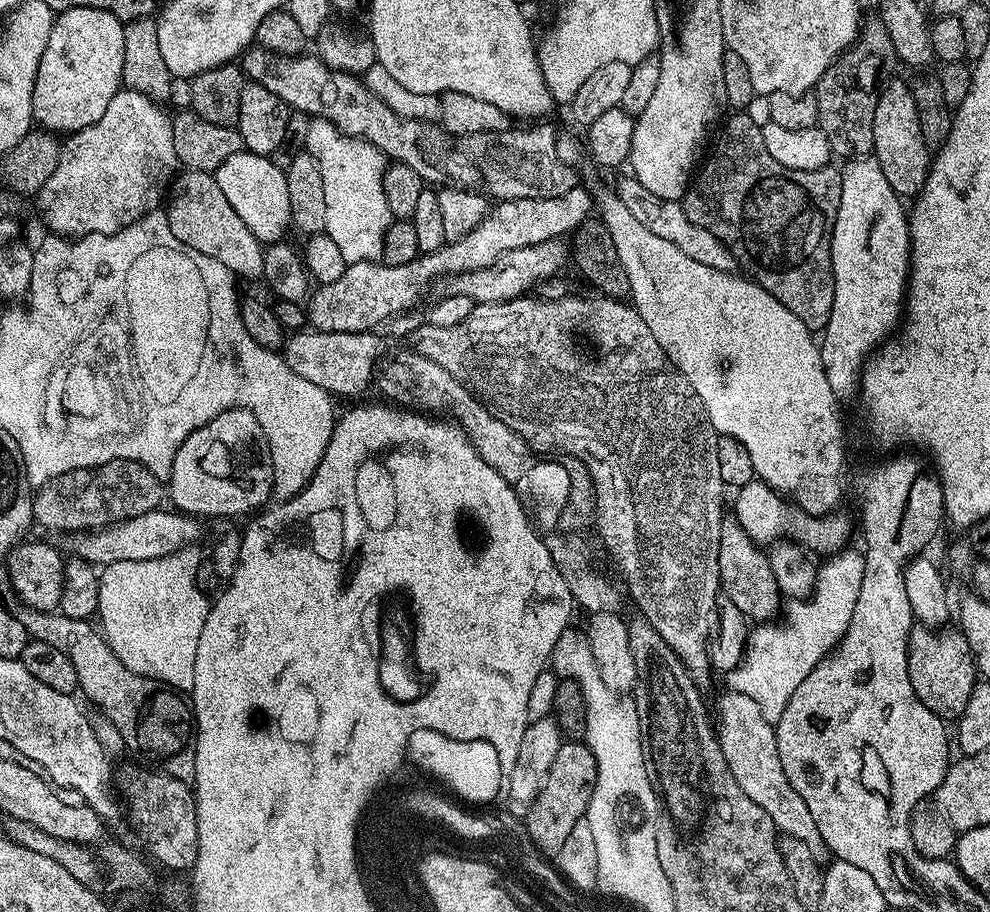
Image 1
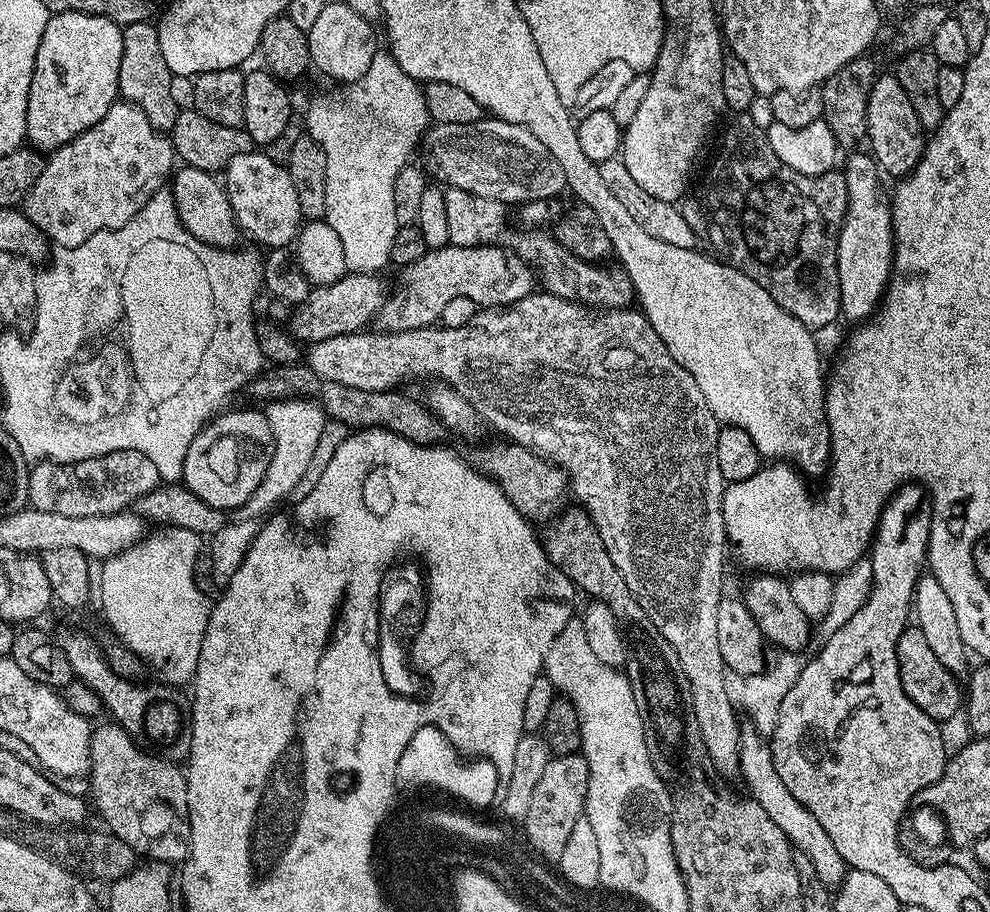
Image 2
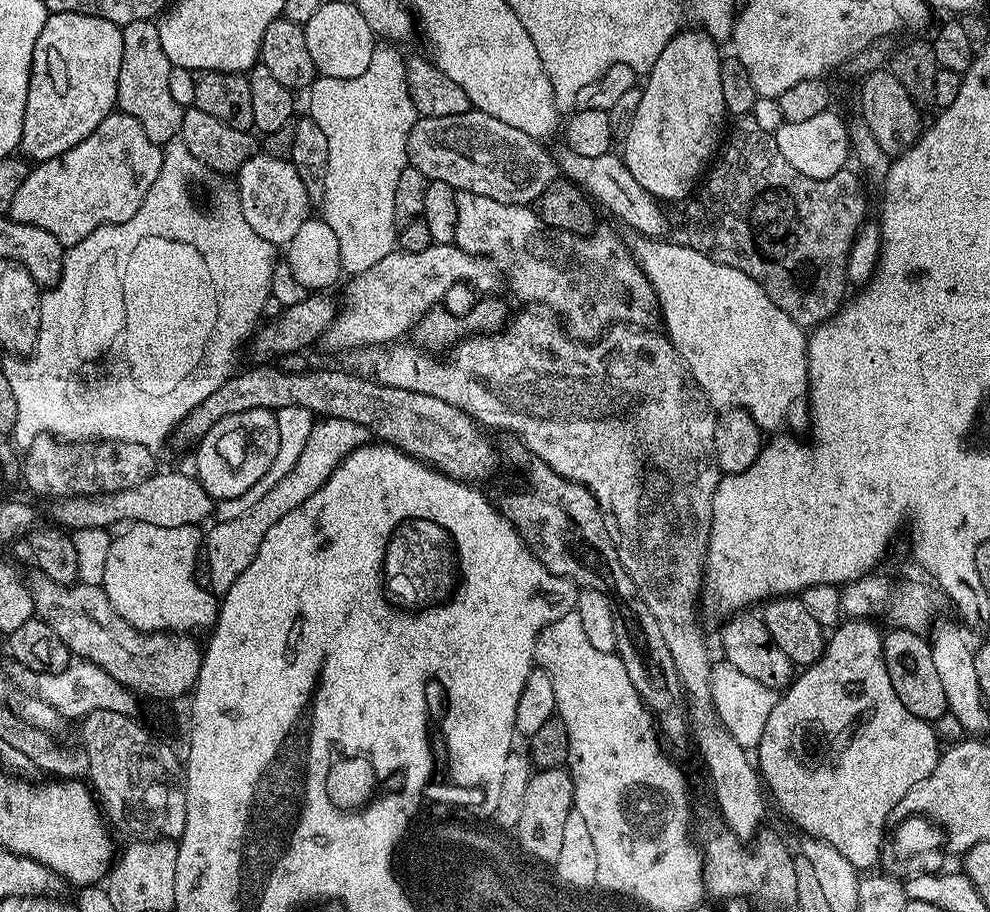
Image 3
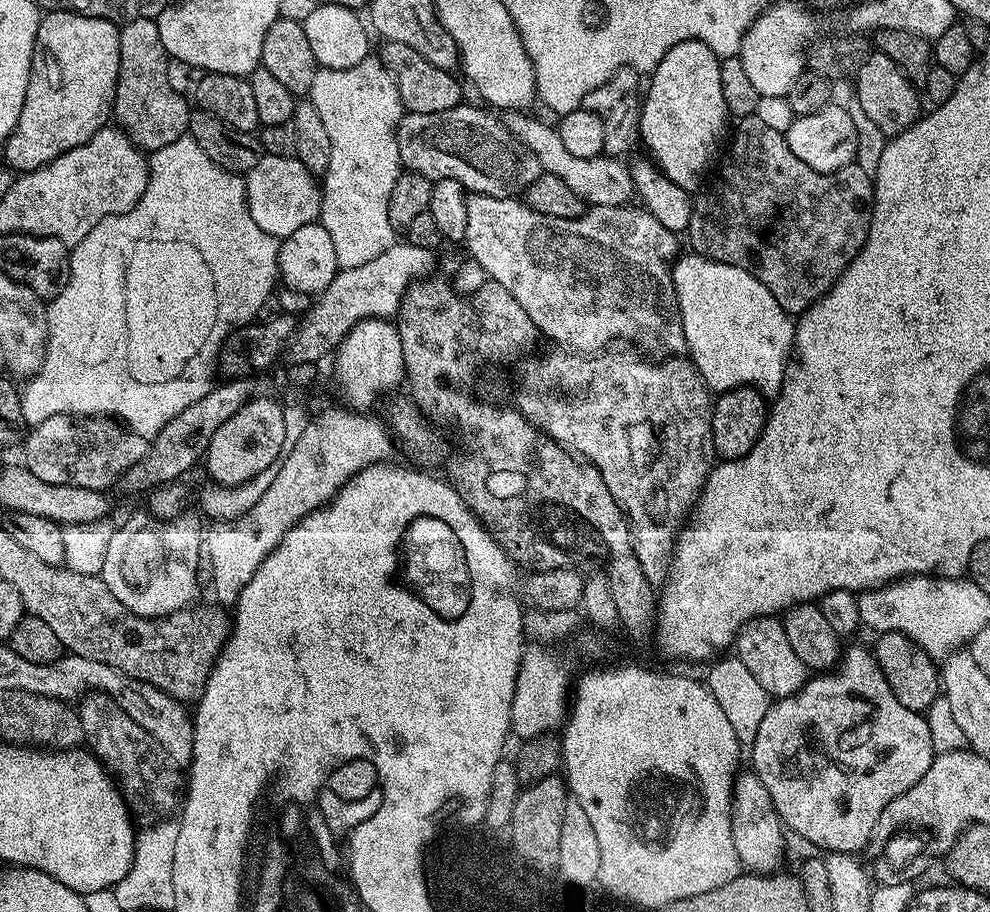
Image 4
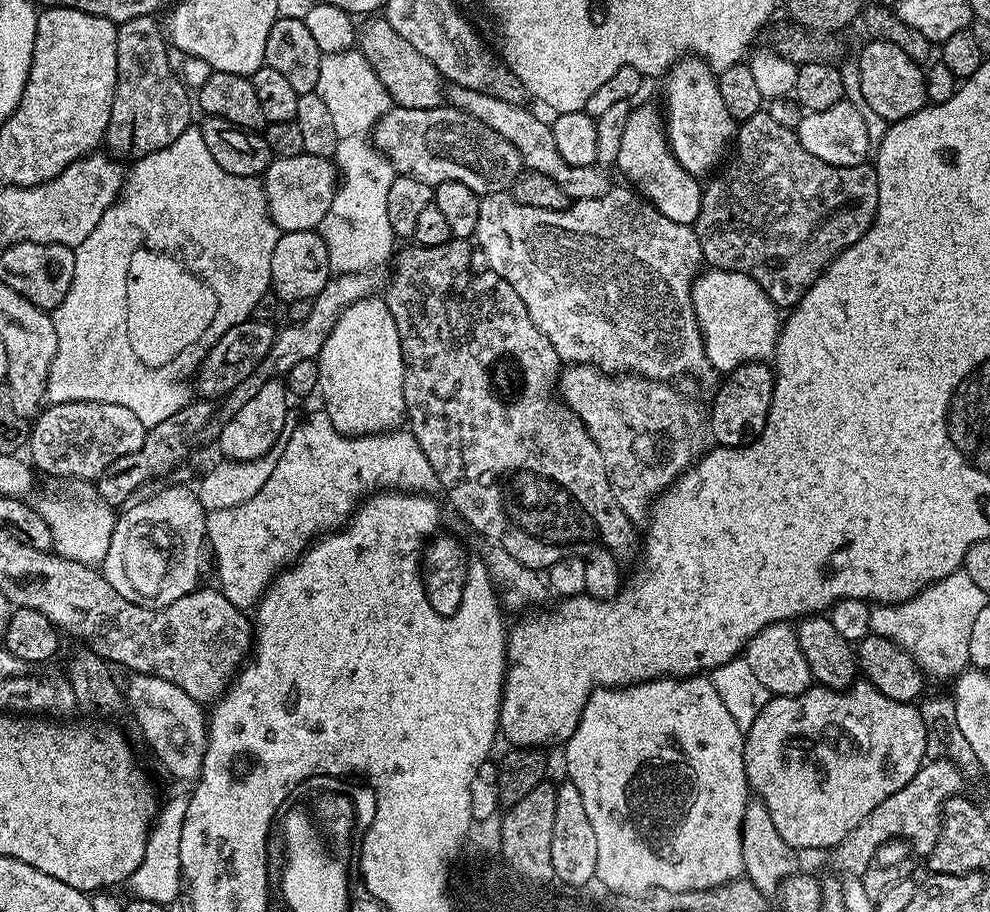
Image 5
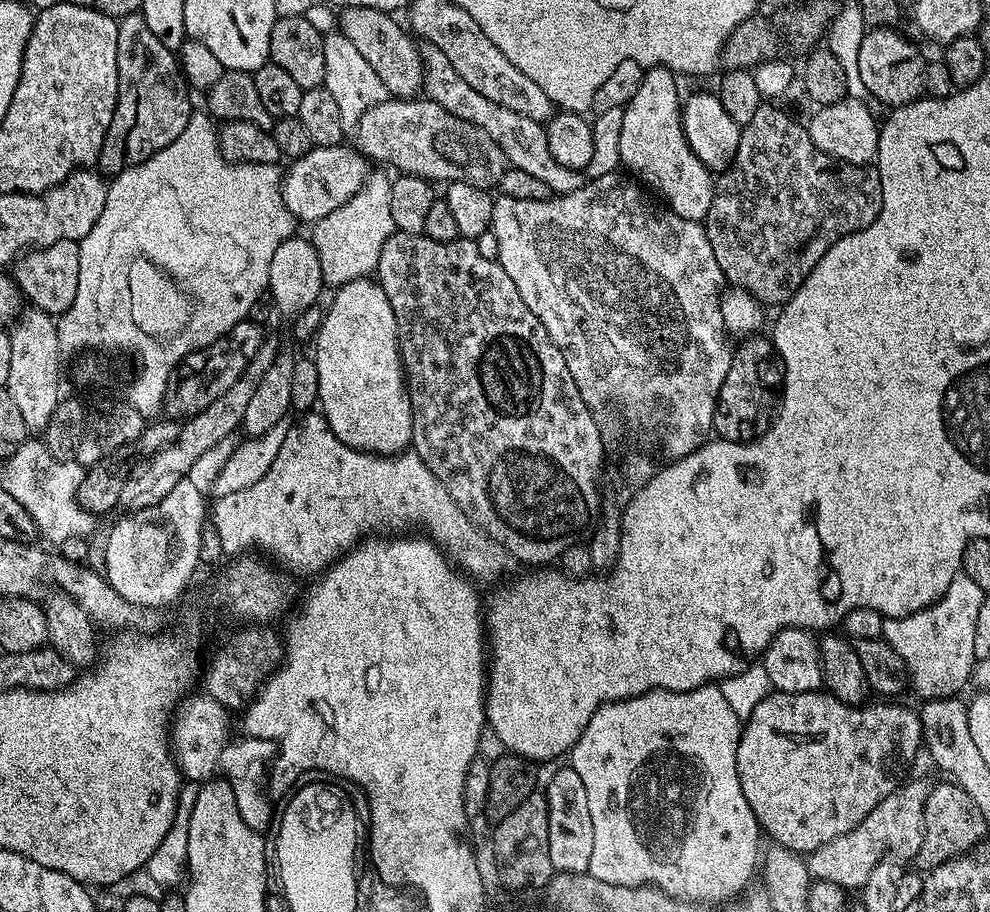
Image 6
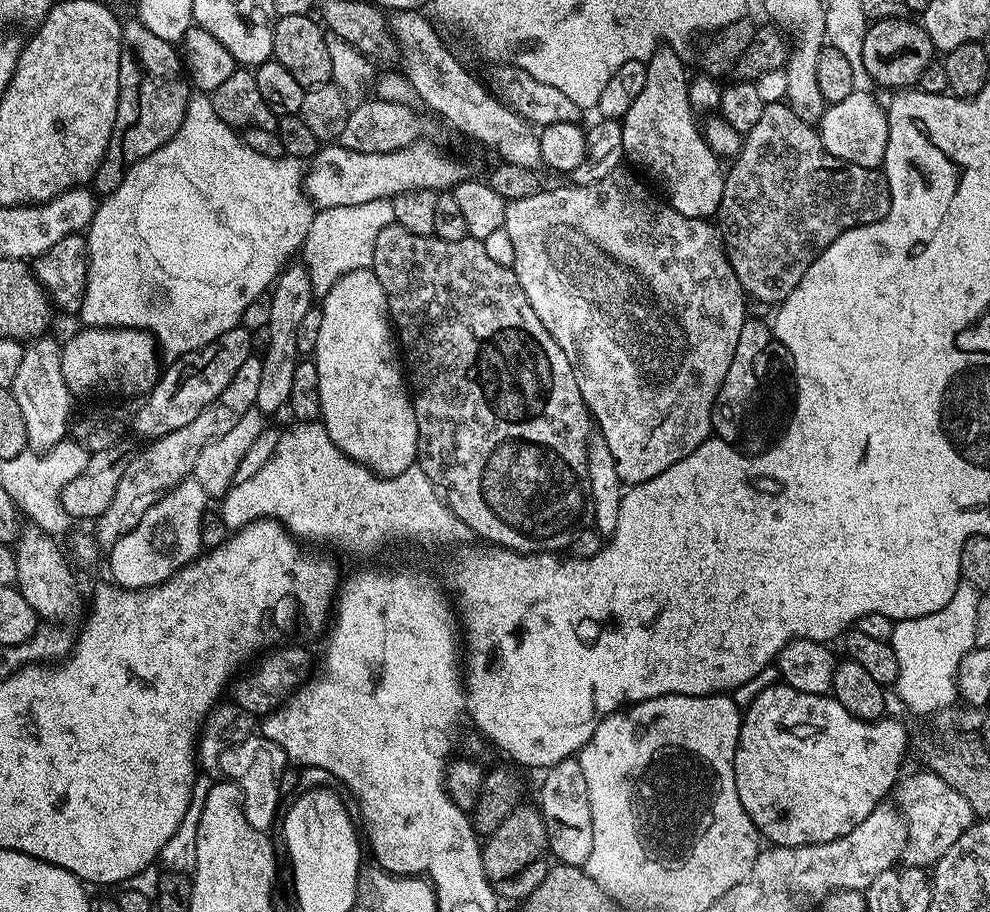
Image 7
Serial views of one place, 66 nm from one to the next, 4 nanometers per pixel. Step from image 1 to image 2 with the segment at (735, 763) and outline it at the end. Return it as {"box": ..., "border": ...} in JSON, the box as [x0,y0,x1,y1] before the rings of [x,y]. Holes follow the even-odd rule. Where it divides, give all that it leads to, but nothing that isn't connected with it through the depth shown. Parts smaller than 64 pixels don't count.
{"box":[739,726,846,886],"border":[[[744,726],[740,730],[740,771],[739,779],[744,779],[744,784],[748,787],[747,795],[762,810],[766,810],[766,815],[782,829],[782,834],[788,836],[788,840],[795,851],[806,854],[810,858],[810,863],[814,865],[814,870],[818,870],[818,878],[824,885],[836,886],[844,879],[846,865],[842,854],[838,854],[830,834],[822,830],[822,825],[818,823],[818,818],[786,790],[782,778],[778,775],[778,770],[774,770],[774,758],[772,757],[771,743],[761,733],[757,732],[755,727]]]}

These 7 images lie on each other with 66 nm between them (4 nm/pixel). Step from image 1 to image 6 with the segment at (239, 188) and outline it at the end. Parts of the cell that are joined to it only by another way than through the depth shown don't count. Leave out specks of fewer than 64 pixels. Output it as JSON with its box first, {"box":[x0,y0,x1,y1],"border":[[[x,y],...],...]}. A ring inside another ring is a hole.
{"box":[280,144,370,226],"border":[[[340,144],[325,148],[312,147],[302,158],[291,161],[282,176],[280,193],[286,210],[297,221],[305,220],[308,226],[338,210],[364,185],[370,175],[369,161],[351,147]]]}

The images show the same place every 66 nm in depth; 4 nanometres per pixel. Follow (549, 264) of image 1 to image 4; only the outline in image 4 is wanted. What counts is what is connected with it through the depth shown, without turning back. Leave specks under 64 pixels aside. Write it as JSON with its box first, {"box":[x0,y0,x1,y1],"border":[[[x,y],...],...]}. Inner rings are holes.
{"box":[286,242,437,363],"border":[[[394,242],[378,258],[365,262],[363,266],[340,268],[334,282],[315,297],[312,308],[297,323],[296,333],[286,349],[291,363],[322,361],[323,356],[331,357],[346,338],[349,330],[363,320],[387,320],[395,317],[400,303],[413,283],[427,277],[436,264],[437,253],[430,248],[414,246],[407,242]]]}

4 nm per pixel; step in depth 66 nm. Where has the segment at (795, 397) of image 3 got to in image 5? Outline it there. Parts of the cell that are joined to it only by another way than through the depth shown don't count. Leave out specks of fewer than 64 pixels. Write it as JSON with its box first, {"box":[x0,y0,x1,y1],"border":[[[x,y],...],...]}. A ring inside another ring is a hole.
{"box":[692,268,782,374],"border":[[[721,268],[701,271],[692,286],[692,305],[700,333],[704,335],[708,363],[713,369],[731,374],[746,364],[768,362],[775,357],[782,316],[776,303],[758,282],[754,282],[754,278]]]}

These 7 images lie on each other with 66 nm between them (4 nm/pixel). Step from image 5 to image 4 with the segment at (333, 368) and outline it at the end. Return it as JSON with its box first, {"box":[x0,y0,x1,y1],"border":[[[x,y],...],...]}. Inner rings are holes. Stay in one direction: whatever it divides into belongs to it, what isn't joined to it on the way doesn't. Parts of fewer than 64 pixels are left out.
{"box":[334,320,405,410],"border":[[[363,320],[353,326],[334,353],[336,384],[344,395],[343,403],[352,410],[368,410],[379,396],[387,397],[405,379],[402,342],[395,323]]]}

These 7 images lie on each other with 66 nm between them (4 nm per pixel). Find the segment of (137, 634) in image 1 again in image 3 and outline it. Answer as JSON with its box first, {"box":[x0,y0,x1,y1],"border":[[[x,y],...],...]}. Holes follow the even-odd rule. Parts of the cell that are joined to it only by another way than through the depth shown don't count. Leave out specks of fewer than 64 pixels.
{"box":[103,523,218,634],"border":[[[133,523],[120,537],[116,536],[109,546],[103,582],[104,593],[110,598],[114,610],[140,632],[171,632],[192,634],[195,628],[211,629],[216,623],[218,600],[196,575],[198,557],[202,552],[202,532],[197,525],[161,527]]]}

